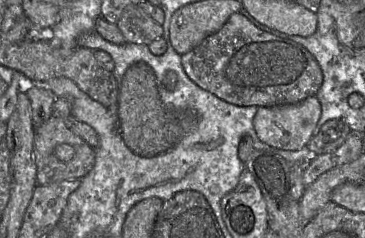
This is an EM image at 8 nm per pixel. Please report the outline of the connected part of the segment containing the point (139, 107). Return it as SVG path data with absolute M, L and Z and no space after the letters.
M145 62L131 65L120 82L118 119L119 132L125 144L142 157L168 154L185 137L194 132L199 124L199 115L195 110L177 111L165 104L158 91L155 72Z

